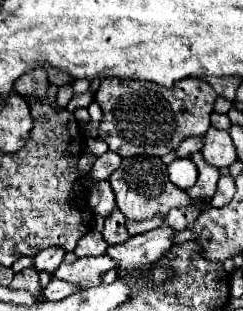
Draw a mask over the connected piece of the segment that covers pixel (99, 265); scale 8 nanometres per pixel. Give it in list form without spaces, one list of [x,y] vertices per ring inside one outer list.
[[[96,256],[96,258],[78,258],[74,264],[62,262],[60,268],[54,272],[54,278],[80,284],[80,288],[92,288],[102,284],[102,274],[116,268],[116,260],[110,256]]]

